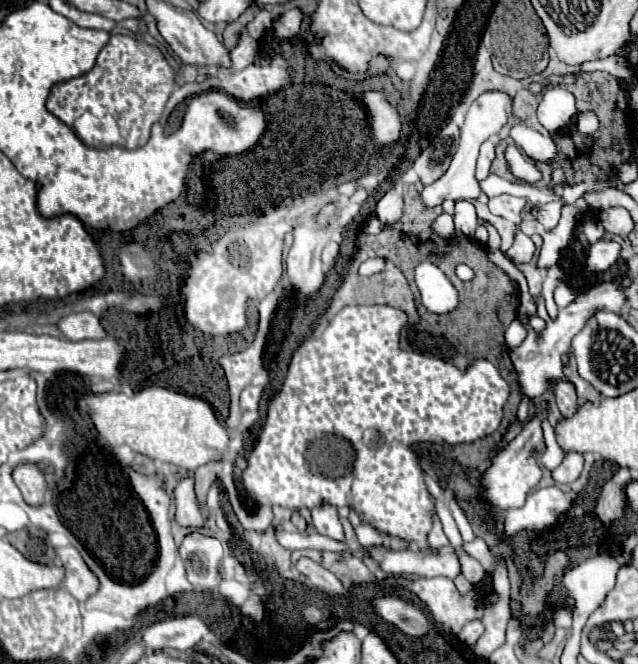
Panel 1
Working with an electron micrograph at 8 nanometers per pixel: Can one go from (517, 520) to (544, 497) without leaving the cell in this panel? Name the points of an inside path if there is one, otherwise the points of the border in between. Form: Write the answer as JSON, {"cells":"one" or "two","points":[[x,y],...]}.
{"cells":"one","points":[[536,516]]}

